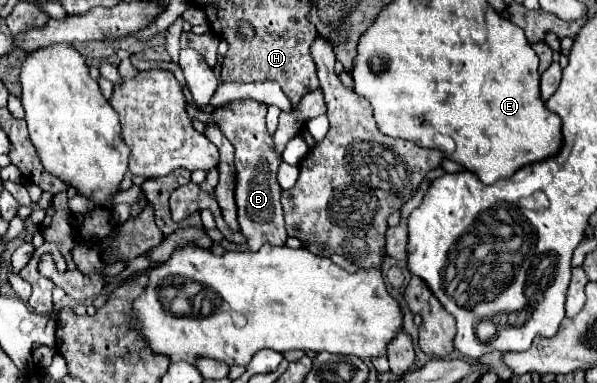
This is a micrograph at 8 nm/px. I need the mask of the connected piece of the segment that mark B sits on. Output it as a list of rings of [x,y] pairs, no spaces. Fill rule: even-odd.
[[[236,100],[228,102],[224,108],[214,110],[214,118],[222,130],[222,134],[236,148],[236,206],[238,206],[238,224],[240,232],[248,242],[248,250],[256,252],[264,244],[284,246],[286,230],[280,208],[280,192],[282,188],[276,182],[276,172],[280,164],[280,156],[276,156],[272,146],[272,136],[266,132],[266,106],[254,100]]]

